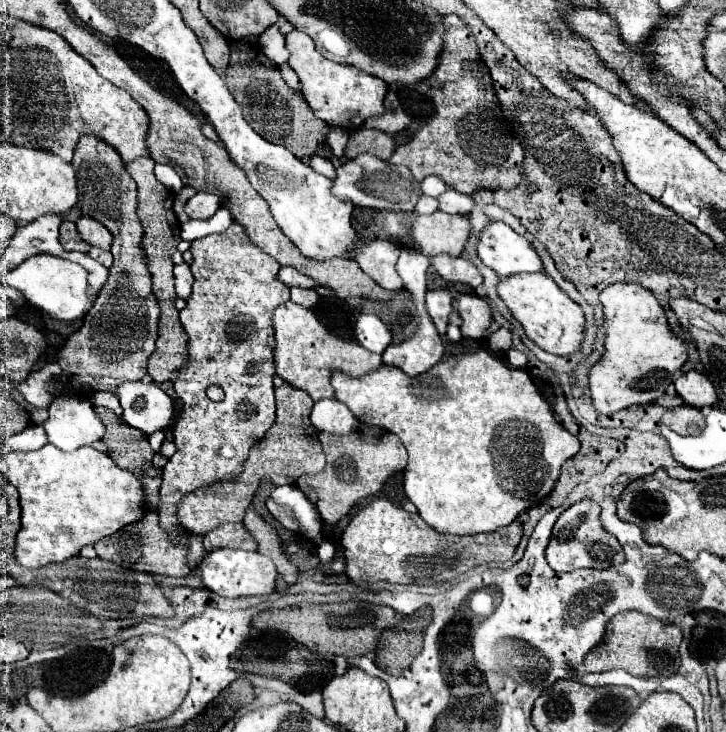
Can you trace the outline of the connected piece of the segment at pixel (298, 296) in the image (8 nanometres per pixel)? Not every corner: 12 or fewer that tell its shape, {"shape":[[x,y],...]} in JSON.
{"shape":[[291,288],[291,300],[303,308],[319,302],[314,289]]}

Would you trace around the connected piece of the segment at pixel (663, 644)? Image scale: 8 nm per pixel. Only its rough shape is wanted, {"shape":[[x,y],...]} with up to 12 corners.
{"shape":[[637,610],[609,622],[587,672],[679,670],[683,632]]}

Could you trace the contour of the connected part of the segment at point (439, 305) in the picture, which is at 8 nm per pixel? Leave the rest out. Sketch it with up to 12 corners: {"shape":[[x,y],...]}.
{"shape":[[429,288],[425,310],[445,336],[453,312],[449,288]]}

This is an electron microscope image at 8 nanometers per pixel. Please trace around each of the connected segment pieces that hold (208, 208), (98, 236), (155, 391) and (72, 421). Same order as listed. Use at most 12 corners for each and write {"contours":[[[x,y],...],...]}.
{"contours":[[[197,192],[187,204],[189,218],[207,220],[219,208],[213,192]],[[81,216],[77,230],[93,248],[109,250],[113,236],[101,222]],[[121,384],[123,420],[143,434],[173,426],[157,384]],[[55,398],[43,428],[65,452],[105,436],[91,402]]]}

